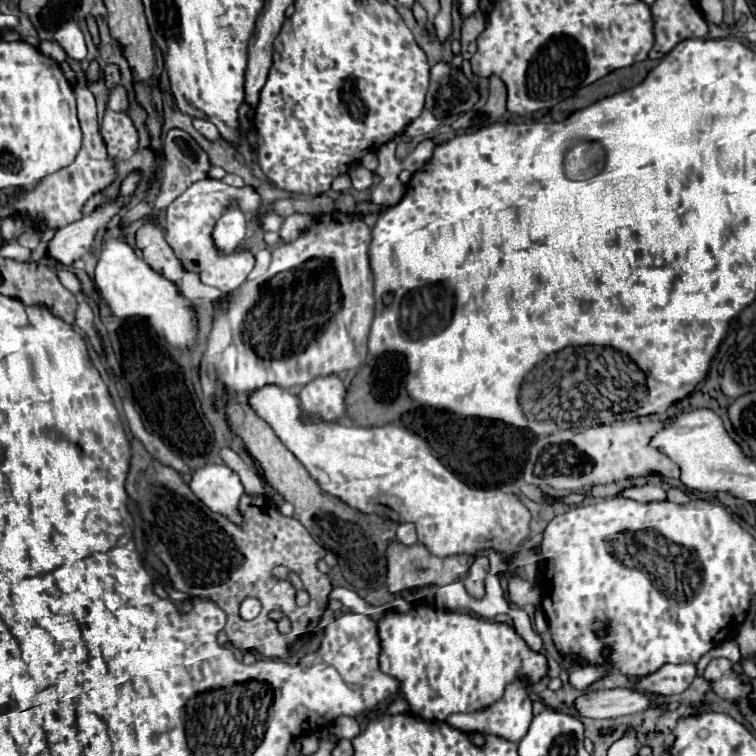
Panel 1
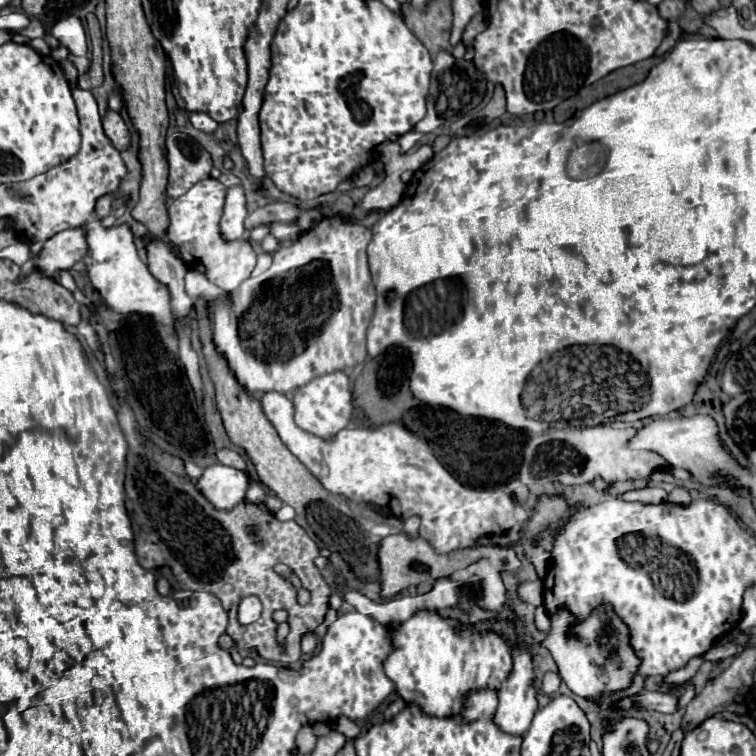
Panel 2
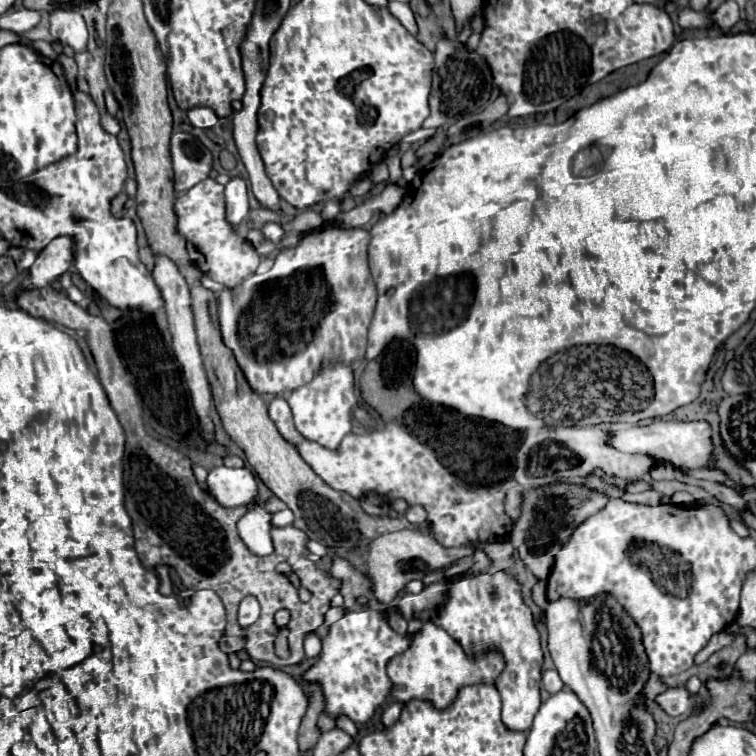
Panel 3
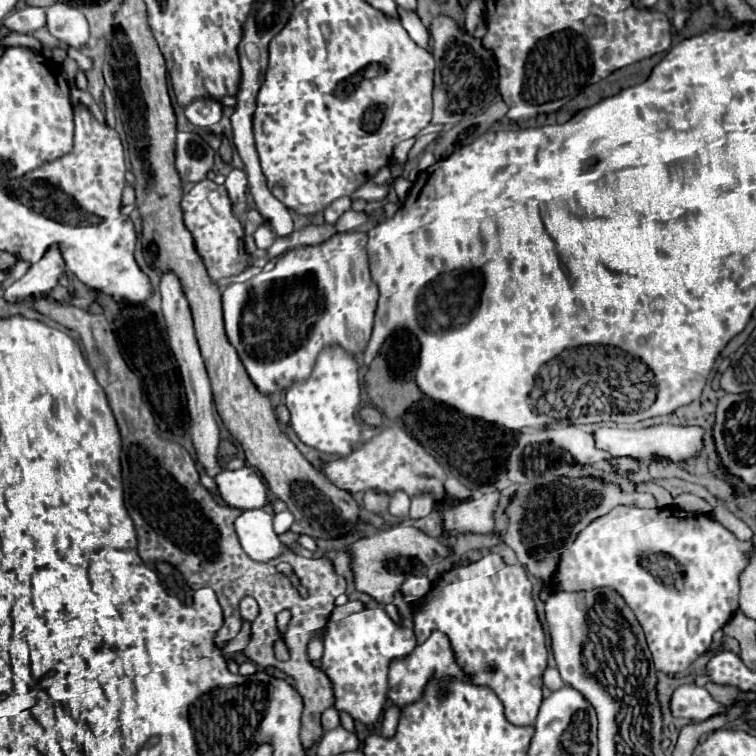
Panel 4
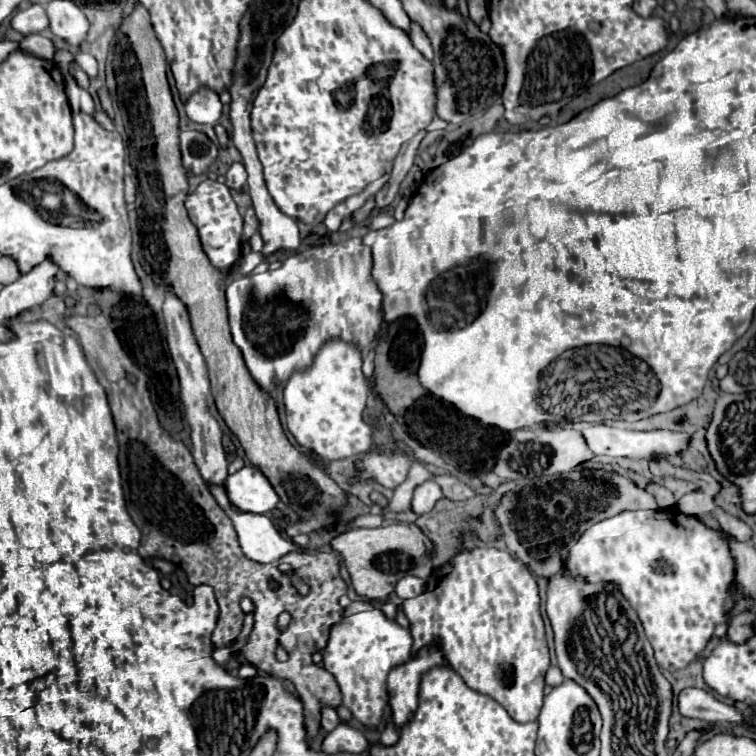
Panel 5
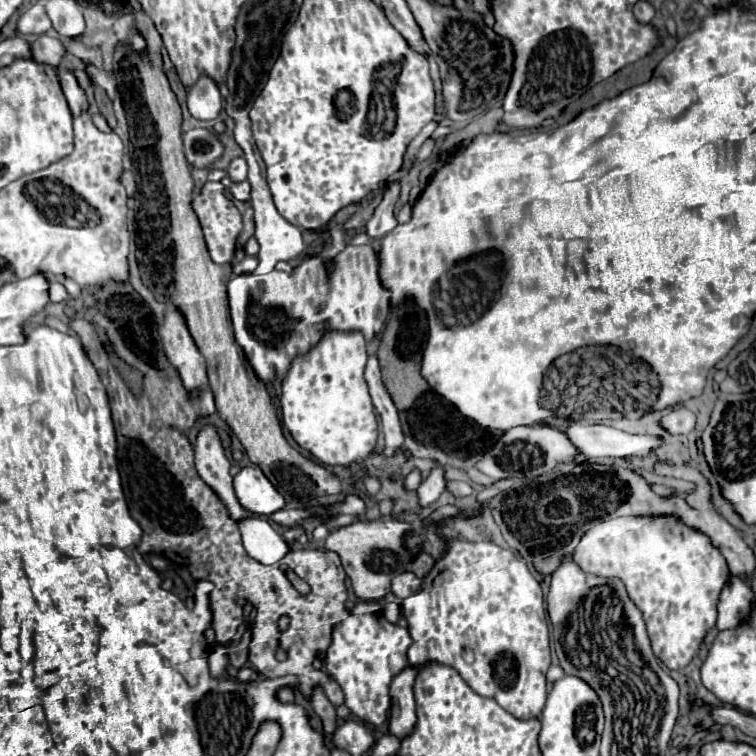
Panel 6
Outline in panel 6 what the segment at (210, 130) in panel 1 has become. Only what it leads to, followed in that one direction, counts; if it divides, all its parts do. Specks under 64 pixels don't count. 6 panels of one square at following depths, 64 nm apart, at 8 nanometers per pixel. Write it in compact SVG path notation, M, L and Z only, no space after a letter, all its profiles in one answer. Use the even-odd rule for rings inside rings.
M200 76L188 90L188 110L196 120L214 120L222 108L218 84L210 76Z

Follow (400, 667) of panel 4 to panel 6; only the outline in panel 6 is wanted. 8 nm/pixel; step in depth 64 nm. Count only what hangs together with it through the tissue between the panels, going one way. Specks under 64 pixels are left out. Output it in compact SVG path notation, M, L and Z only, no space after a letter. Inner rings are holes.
M404 668L390 684L392 696L392 716L390 716L390 734L396 738L406 738L416 726L416 702L414 702L414 678L416 668Z

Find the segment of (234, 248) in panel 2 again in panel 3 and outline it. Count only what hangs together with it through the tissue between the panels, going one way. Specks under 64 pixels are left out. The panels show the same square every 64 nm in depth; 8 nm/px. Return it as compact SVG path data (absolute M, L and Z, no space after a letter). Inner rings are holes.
M206 178L192 186L188 192L180 194L176 198L176 216L178 216L178 228L188 240L188 252L194 264L212 280L222 282L228 288L238 286L246 276L254 274L260 256L256 250L244 240L232 224L226 220L226 204L224 204L224 186L220 186L216 180Z

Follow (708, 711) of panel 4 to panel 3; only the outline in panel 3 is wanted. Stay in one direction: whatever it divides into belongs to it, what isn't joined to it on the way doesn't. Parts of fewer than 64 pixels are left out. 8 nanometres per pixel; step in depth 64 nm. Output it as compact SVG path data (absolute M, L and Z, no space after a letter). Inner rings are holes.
M686 686L670 688L664 694L660 694L656 700L664 708L664 712L670 716L682 716L692 712L692 708L700 708L700 704L706 704L706 700L702 700L700 694L688 692Z

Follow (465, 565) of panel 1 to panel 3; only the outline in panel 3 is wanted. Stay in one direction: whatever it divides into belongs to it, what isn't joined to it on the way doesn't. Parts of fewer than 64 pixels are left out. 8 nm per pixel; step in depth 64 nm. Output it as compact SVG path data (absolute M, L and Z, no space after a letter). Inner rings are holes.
M398 530L390 534L382 534L374 540L368 540L366 544L366 566L368 566L368 576L372 580L372 592L382 604L390 604L396 594L414 578L424 578L436 568L450 566L454 560L472 554L474 548L462 546L462 548L444 548L438 544L438 540L430 534L424 534L420 530ZM446 556L446 558L444 558Z

